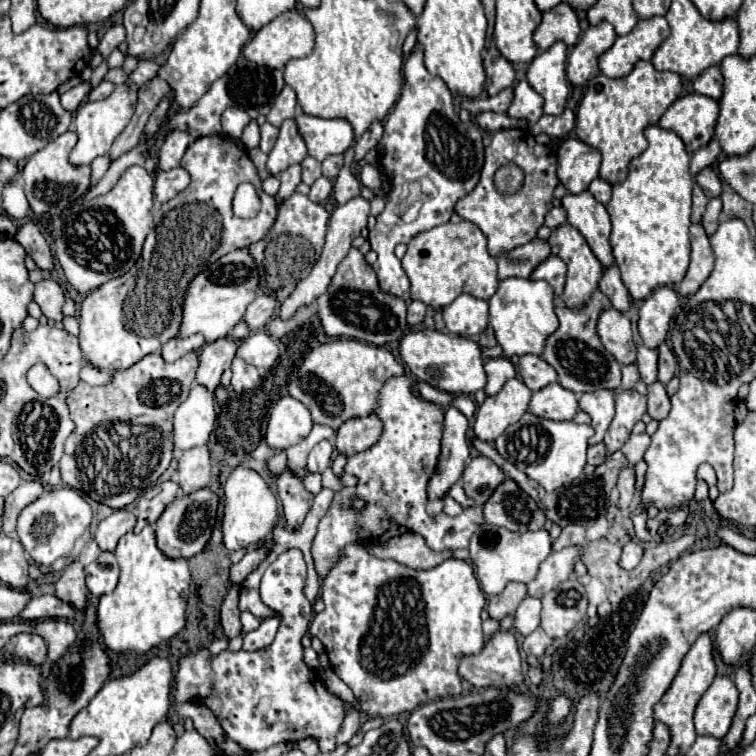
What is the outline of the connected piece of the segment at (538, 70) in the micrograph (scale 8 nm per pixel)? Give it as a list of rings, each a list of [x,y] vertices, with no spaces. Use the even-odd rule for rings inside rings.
[[[554,42],[548,50],[538,52],[526,66],[526,80],[542,96],[544,114],[558,116],[564,110],[568,98],[566,54],[568,46],[564,42]]]

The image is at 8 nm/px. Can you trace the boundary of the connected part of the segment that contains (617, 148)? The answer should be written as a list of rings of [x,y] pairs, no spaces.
[[[640,60],[634,70],[624,78],[608,78],[604,74],[594,76],[586,88],[584,98],[576,110],[576,136],[598,148],[602,154],[600,178],[610,184],[618,184],[628,174],[628,164],[646,146],[644,128],[656,124],[668,106],[680,96],[682,80],[676,72],[658,72],[650,62]]]

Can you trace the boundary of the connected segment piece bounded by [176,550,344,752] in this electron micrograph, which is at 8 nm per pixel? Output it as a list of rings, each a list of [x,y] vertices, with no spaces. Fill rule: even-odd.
[[[286,550],[278,556],[274,564],[268,566],[268,570],[262,576],[260,584],[260,598],[262,602],[276,610],[280,616],[280,628],[274,638],[274,642],[268,648],[256,650],[256,652],[220,652],[216,658],[210,658],[208,648],[200,650],[194,656],[184,656],[178,662],[176,672],[176,700],[178,702],[190,702],[198,700],[206,704],[214,716],[218,718],[220,726],[224,728],[224,734],[238,742],[244,750],[266,750],[268,746],[274,746],[278,742],[298,742],[302,738],[316,738],[320,742],[322,752],[330,752],[336,748],[336,734],[340,730],[340,724],[344,720],[344,702],[330,694],[324,688],[324,682],[320,676],[310,670],[304,662],[304,648],[302,648],[302,636],[308,630],[308,624],[312,620],[312,604],[302,594],[306,580],[306,562],[302,558],[300,550]]]

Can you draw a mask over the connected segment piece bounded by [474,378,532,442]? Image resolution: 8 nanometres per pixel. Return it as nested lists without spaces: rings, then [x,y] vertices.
[[[520,378],[506,380],[504,388],[496,396],[488,396],[476,410],[476,438],[484,442],[496,440],[510,424],[520,420],[520,416],[528,410],[530,398],[532,392]]]

